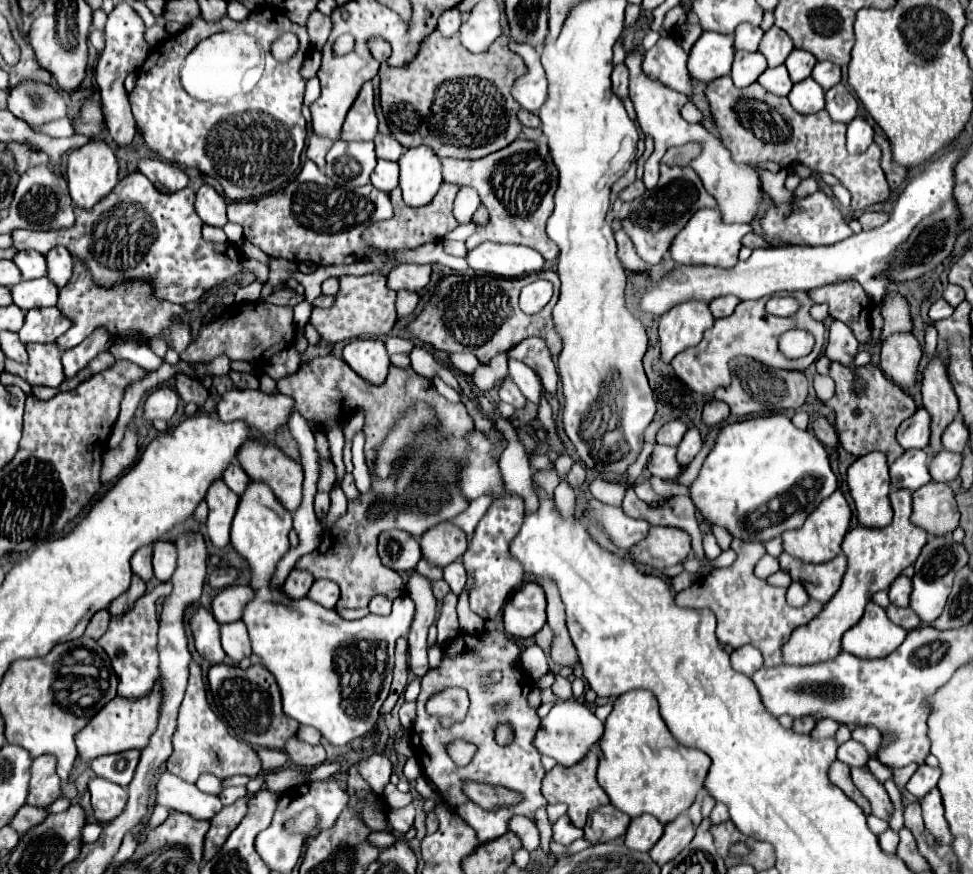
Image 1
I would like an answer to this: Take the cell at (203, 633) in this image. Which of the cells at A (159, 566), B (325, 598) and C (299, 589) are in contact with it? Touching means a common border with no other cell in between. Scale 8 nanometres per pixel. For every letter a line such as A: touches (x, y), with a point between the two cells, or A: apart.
A: apart
B: apart
C: apart

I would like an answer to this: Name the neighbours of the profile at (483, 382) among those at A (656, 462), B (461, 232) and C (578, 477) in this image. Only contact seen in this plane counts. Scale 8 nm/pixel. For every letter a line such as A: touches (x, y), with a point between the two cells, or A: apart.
A: apart
B: apart
C: apart

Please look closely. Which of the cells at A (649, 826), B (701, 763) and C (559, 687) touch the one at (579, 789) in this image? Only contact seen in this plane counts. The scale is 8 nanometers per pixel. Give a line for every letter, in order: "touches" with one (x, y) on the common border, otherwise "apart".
A: apart
B: touches (596, 778)
C: apart

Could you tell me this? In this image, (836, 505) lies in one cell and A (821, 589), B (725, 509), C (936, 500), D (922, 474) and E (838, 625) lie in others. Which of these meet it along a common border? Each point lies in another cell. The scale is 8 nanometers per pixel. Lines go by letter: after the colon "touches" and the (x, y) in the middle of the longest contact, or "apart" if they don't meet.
A: touches (810, 562)
B: touches (811, 513)
C: apart
D: apart
E: touches (843, 539)

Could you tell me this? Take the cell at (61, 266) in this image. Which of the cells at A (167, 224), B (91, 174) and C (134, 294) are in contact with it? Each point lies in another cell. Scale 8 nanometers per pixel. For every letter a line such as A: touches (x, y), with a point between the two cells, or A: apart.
A: touches (64, 247)
B: apart
C: touches (70, 274)

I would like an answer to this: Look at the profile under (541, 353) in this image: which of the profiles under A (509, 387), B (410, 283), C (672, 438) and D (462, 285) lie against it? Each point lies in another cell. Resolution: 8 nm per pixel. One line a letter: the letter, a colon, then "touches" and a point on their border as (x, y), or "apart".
A: apart
B: apart
C: apart
D: touches (534, 336)

